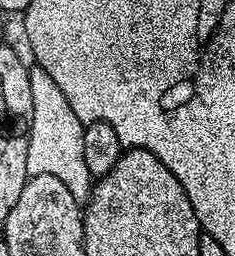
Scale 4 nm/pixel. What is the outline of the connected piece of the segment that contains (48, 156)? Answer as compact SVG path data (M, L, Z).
M33 66L29 68L31 78L31 126L27 142L27 170L30 176L52 174L59 178L67 190L78 202L89 199L95 183L94 177L87 170L87 162L83 162L83 134L85 125L75 118L75 110L71 110L71 102L67 102L63 90L47 74L47 70Z

